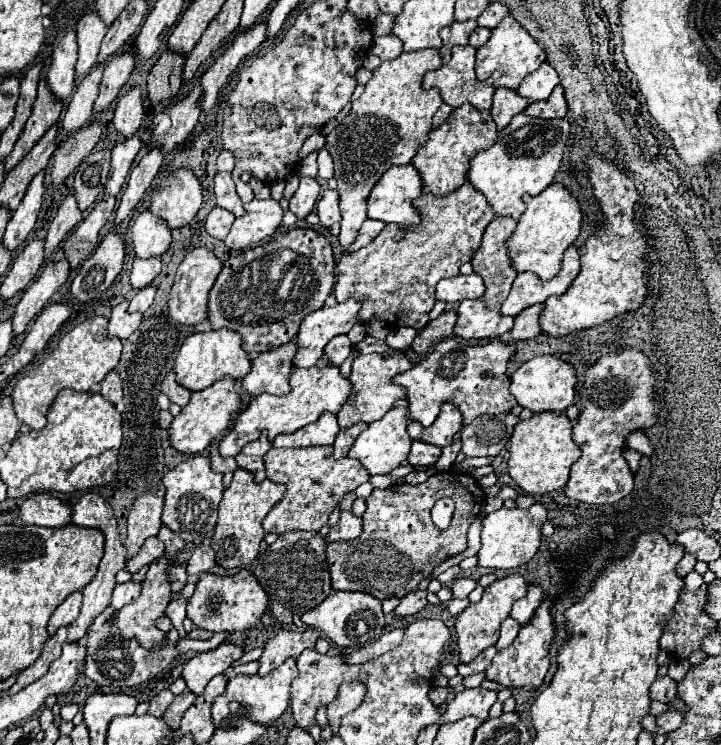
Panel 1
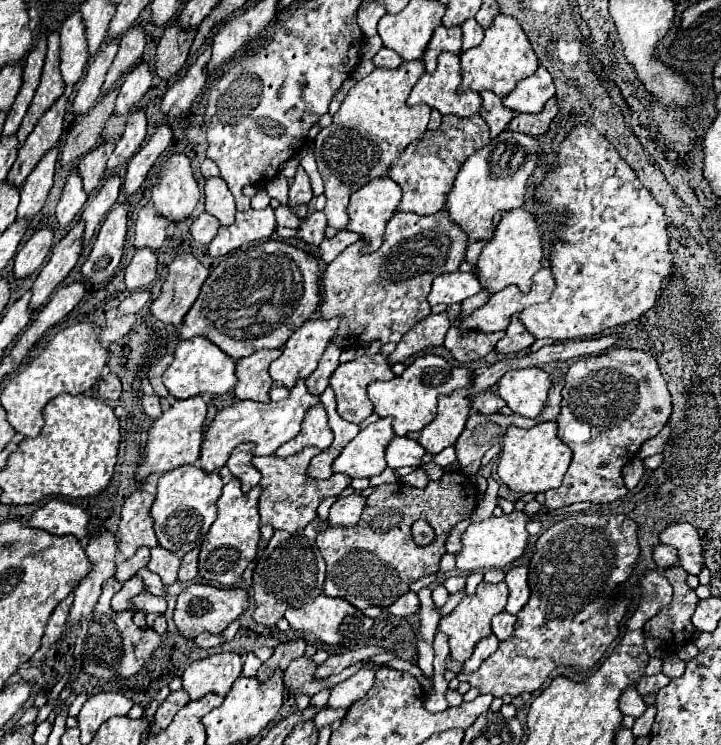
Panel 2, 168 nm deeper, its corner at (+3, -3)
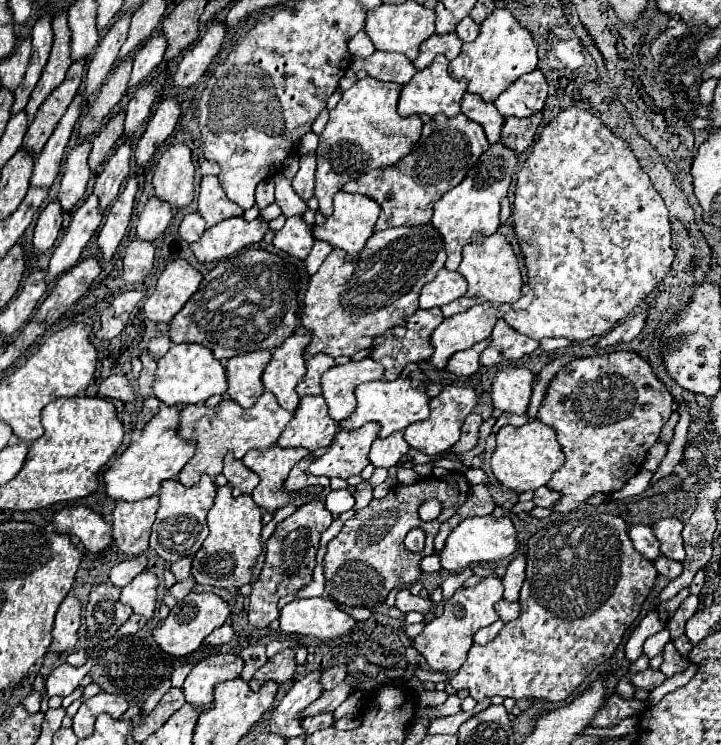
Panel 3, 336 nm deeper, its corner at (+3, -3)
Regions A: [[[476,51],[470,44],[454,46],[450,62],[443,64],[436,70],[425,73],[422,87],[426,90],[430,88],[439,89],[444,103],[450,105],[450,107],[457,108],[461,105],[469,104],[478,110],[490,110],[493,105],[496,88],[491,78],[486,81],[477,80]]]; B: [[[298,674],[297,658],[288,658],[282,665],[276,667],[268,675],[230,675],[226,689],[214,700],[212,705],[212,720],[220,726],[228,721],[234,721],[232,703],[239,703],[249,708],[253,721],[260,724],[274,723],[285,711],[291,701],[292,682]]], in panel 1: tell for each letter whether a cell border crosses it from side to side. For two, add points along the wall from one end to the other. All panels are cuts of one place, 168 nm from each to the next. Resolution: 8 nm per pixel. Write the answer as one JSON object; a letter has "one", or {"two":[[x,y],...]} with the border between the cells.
{"A":"one","B":"one"}

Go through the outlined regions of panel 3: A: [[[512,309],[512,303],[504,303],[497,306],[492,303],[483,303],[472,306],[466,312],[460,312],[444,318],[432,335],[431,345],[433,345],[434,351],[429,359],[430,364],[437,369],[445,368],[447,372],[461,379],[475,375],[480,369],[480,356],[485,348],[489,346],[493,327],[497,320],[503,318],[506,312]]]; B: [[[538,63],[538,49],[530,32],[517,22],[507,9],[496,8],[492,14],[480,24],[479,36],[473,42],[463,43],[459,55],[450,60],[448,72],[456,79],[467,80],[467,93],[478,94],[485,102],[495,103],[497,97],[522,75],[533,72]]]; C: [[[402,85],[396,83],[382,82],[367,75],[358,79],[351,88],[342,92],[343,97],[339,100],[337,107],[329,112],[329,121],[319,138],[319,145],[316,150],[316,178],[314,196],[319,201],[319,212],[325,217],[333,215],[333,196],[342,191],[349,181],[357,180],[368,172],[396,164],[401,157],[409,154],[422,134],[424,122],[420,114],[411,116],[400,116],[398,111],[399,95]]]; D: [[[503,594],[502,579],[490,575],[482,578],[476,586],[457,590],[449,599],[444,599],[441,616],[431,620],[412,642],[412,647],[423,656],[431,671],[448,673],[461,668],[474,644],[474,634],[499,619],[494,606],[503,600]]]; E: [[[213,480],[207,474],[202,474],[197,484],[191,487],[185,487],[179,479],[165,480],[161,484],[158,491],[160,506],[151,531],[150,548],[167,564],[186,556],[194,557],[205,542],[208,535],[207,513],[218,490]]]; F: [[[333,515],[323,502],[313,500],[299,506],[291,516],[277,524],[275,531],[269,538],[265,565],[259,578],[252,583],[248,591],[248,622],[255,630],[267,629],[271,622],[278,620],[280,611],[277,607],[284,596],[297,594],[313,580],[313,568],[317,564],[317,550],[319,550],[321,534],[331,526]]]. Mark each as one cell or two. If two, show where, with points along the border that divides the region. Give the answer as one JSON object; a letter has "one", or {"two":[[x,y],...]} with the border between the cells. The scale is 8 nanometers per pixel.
{"A":{"two":[[489,338],[481,339],[469,347],[457,351],[446,362],[445,367]]},"B":"one","C":"one","D":"one","E":"one","F":"one"}

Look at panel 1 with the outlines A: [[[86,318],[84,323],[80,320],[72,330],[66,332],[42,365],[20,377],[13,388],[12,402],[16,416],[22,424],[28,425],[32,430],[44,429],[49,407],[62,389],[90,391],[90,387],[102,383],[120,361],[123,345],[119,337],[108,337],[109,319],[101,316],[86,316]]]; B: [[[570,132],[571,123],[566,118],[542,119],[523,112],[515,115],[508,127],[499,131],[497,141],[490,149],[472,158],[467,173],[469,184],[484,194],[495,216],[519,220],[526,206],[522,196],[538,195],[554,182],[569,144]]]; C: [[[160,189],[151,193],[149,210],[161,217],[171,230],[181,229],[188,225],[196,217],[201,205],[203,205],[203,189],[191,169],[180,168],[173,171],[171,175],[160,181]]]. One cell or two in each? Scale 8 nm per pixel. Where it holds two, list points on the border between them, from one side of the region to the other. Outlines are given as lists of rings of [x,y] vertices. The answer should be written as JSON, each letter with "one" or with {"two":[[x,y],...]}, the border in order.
{"A":"one","B":"one","C":"one"}

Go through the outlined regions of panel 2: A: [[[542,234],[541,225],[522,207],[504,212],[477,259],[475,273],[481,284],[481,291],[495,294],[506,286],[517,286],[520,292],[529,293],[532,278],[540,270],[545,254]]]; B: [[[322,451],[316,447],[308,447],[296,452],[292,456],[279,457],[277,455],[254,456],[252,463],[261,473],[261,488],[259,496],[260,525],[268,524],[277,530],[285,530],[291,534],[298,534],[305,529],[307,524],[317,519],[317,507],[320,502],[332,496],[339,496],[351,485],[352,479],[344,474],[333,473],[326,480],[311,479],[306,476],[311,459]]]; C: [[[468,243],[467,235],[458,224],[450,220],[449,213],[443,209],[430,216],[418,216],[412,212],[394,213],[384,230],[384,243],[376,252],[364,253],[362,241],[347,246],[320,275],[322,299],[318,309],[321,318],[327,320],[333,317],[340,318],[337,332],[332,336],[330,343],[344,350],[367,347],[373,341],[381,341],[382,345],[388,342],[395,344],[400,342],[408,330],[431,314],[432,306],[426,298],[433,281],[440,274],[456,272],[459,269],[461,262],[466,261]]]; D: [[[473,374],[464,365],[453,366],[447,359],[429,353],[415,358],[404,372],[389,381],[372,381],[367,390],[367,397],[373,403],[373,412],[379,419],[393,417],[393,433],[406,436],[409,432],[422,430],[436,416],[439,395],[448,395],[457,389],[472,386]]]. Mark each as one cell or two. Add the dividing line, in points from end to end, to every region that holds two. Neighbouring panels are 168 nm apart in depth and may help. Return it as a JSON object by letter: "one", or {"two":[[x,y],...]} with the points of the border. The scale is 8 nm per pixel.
{"A":"one","B":"one","C":"one","D":"one"}

